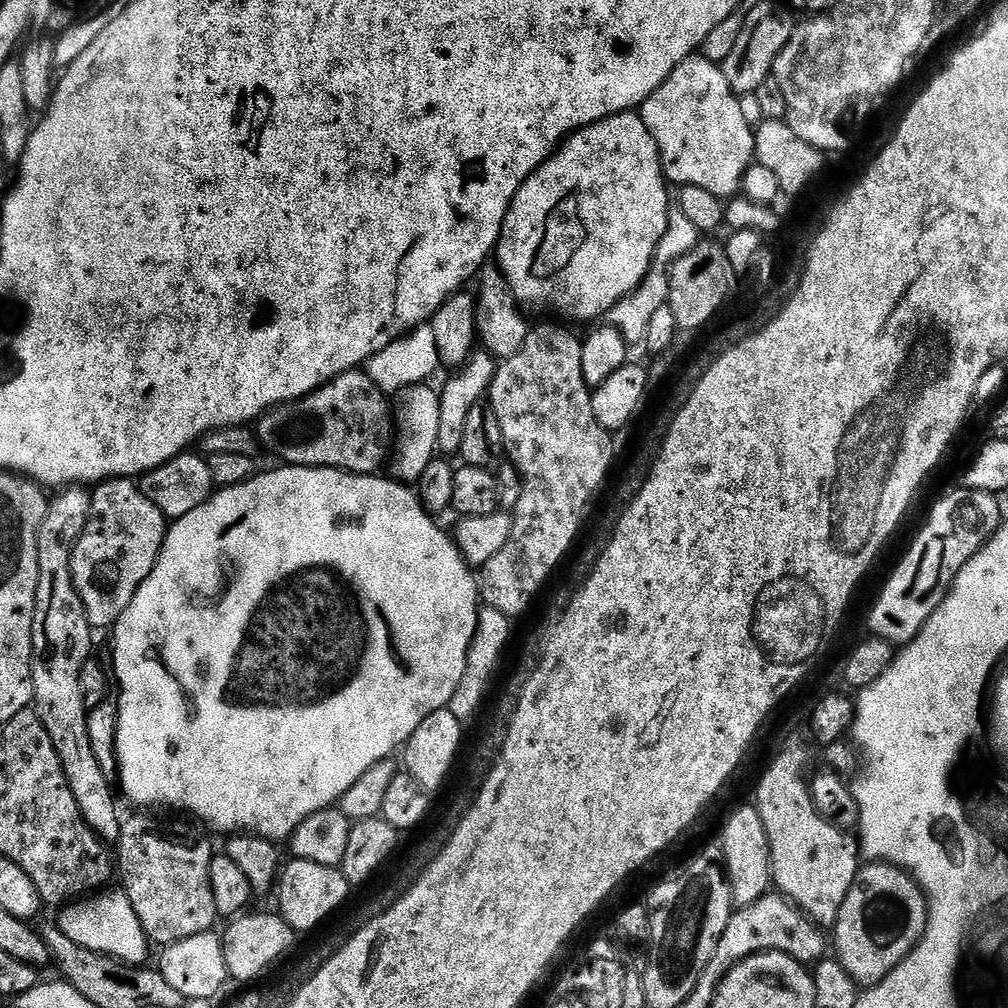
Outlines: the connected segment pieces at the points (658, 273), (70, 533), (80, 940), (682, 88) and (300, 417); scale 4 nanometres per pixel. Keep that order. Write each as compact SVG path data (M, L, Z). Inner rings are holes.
M673 207L668 214L666 234L662 234L662 242L658 242L658 250L652 259L652 269L649 270L648 277L629 296L619 300L606 317L607 323L611 327L617 328L629 345L636 346L643 341L646 330L650 326L650 318L654 318L655 312L667 305L668 278L672 264L694 250L701 239L702 234L698 230L694 230L694 225L687 220L686 214L682 214L680 207Z
M68 486L48 501L38 532L38 590L32 615L32 704L36 709L54 750L62 762L66 782L82 810L82 818L105 845L115 845L120 837L122 815L108 789L109 777L103 773L91 750L87 734L89 709L84 707L80 689L82 666L93 655L94 629L88 623L84 607L72 582L72 551L85 529L92 505L91 493L82 486Z
M122 890L101 891L61 907L58 927L70 942L92 950L102 956L112 956L123 964L140 966L145 963L150 941L138 922L138 914L130 906L130 898ZM101 895L101 896L100 896Z
M700 54L689 56L670 74L670 78L666 78L666 82L662 82L662 86L658 86L658 90L654 90L654 94L650 94L650 98L646 98L638 115L646 122L646 130L650 130L658 146L660 165L673 185L702 186L721 198L735 197L741 191L744 176L754 164L756 133L753 125L742 118L740 97L730 90L730 82L726 82L719 63L705 60Z
M353 370L335 376L331 382L322 385L308 396L270 408L255 421L254 432L259 443L264 444L277 456L277 461L293 468L338 468L342 472L355 472L367 476L381 471L390 456L390 441L394 436L394 424L390 419L390 404L386 393L373 382L367 371Z

